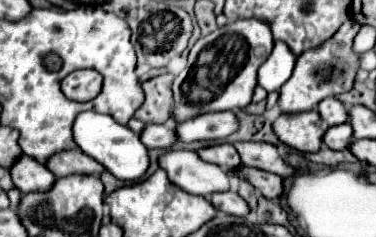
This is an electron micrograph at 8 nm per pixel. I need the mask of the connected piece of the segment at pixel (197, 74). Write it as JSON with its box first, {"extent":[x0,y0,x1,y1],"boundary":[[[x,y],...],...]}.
{"extent":[174,20,272,122],"boundary":[[[234,20],[202,36],[188,54],[186,68],[174,78],[174,120],[182,122],[194,114],[246,108],[256,88],[256,70],[270,56],[272,30],[258,20]]]}

